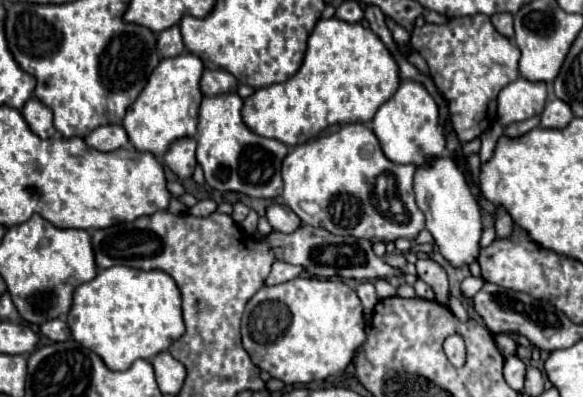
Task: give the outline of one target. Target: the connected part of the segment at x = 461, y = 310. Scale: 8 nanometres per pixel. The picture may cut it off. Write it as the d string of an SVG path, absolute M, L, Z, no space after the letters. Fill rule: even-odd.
M450 295L449 307L460 321L465 322L469 319L467 308L460 299Z

